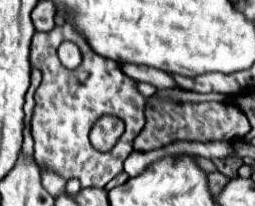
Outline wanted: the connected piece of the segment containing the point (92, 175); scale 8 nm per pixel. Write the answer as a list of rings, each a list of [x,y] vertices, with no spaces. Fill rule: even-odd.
[[[70,23],[54,27],[50,33],[36,33],[30,45],[30,65],[42,71],[42,83],[34,93],[34,115],[32,115],[32,139],[34,139],[34,159],[56,175],[68,179],[78,179],[82,187],[104,187],[110,179],[122,173],[124,159],[132,153],[132,141],[142,131],[144,105],[146,99],[138,91],[138,83],[122,73],[122,67],[112,59],[102,59],[98,53],[90,51],[90,45]],[[62,41],[72,41],[82,53],[82,63],[76,69],[66,69],[56,49]],[[104,113],[112,113],[126,123],[126,131],[120,141],[108,153],[100,153],[90,145],[88,133],[96,119]]]

